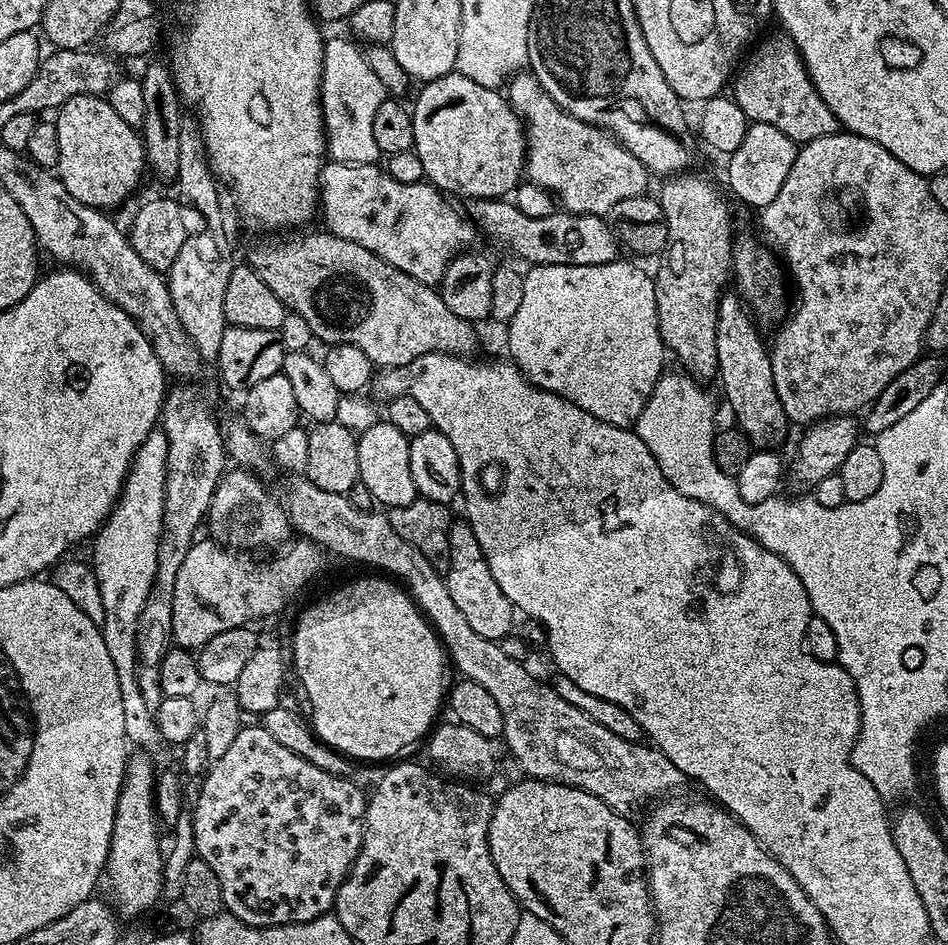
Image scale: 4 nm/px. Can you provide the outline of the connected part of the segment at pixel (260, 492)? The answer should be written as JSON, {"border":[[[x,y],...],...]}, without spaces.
{"border":[[[247,470],[225,471],[216,486],[216,493],[210,502],[206,517],[206,528],[212,531],[210,536],[213,541],[232,550],[276,550],[289,539],[290,523],[287,511],[279,499],[275,500],[264,489],[264,484],[265,481],[261,477]]]}

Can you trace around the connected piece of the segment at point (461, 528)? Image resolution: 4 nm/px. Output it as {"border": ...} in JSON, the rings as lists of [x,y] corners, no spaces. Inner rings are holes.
{"border":[[[464,518],[457,519],[450,530],[450,566],[446,579],[454,606],[466,614],[466,622],[470,622],[470,627],[477,634],[482,634],[482,638],[499,642],[513,631],[512,604],[506,594],[502,594],[498,582],[494,582],[494,574],[490,574],[490,566],[486,566],[482,546],[478,546],[478,538],[474,538],[474,530]]]}

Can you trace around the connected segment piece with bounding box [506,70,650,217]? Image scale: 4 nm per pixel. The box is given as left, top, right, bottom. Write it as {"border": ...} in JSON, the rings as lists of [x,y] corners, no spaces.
{"border":[[[521,70],[507,81],[506,99],[524,122],[528,137],[526,176],[545,192],[551,192],[565,212],[607,217],[622,198],[643,196],[649,191],[650,173],[642,162],[608,131],[574,118],[538,82],[531,71]]]}

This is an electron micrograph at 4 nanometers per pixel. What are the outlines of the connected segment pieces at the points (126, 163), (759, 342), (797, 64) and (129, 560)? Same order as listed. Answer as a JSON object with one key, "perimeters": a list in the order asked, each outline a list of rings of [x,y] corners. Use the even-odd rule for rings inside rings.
{"perimeters":[[[[79,96],[70,98],[55,113],[54,123],[58,130],[58,162],[55,171],[58,173],[62,186],[78,202],[91,208],[113,210],[140,184],[140,175],[146,172],[144,144],[141,133],[132,128],[114,106],[104,96]]],[[[732,290],[725,291],[716,306],[718,381],[736,415],[735,427],[746,433],[753,449],[776,450],[788,436],[790,421],[786,418],[786,410],[782,410],[782,402],[778,402],[778,390],[774,390],[772,353],[766,340],[760,337],[759,330],[757,321],[739,295]]],[[[787,34],[779,35],[766,37],[760,45],[757,43],[751,49],[752,53],[747,53],[748,61],[746,56],[735,73],[731,95],[738,106],[742,106],[751,123],[775,126],[797,145],[834,134],[838,131],[836,119],[834,114],[830,114],[830,106],[822,102],[818,90],[814,90],[814,82],[806,70],[804,59]]],[[[157,426],[150,434],[146,434],[146,442],[138,446],[128,477],[124,479],[120,499],[90,544],[90,565],[96,572],[105,614],[100,633],[106,642],[106,651],[114,661],[114,674],[118,674],[118,690],[122,690],[122,715],[126,722],[129,745],[136,747],[137,744],[140,750],[148,750],[144,748],[161,743],[154,710],[146,706],[142,690],[138,690],[136,631],[138,618],[146,606],[146,598],[154,586],[154,574],[158,570],[158,548],[164,529],[167,454],[166,434],[163,427]]]]}

